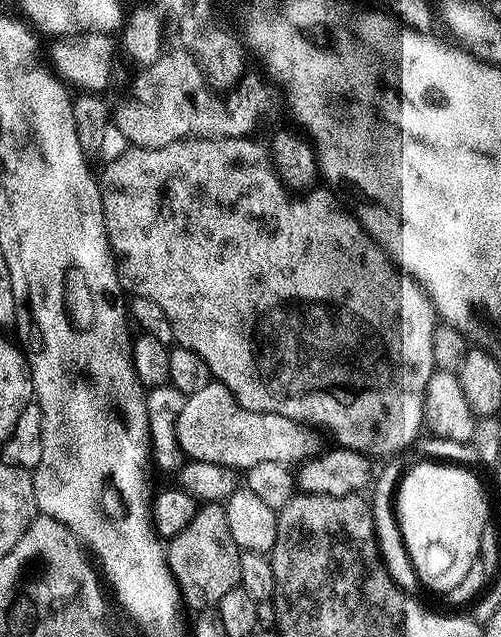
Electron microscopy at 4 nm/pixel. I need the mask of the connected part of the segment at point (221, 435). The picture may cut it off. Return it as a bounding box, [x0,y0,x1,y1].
[177,382,323,470]

